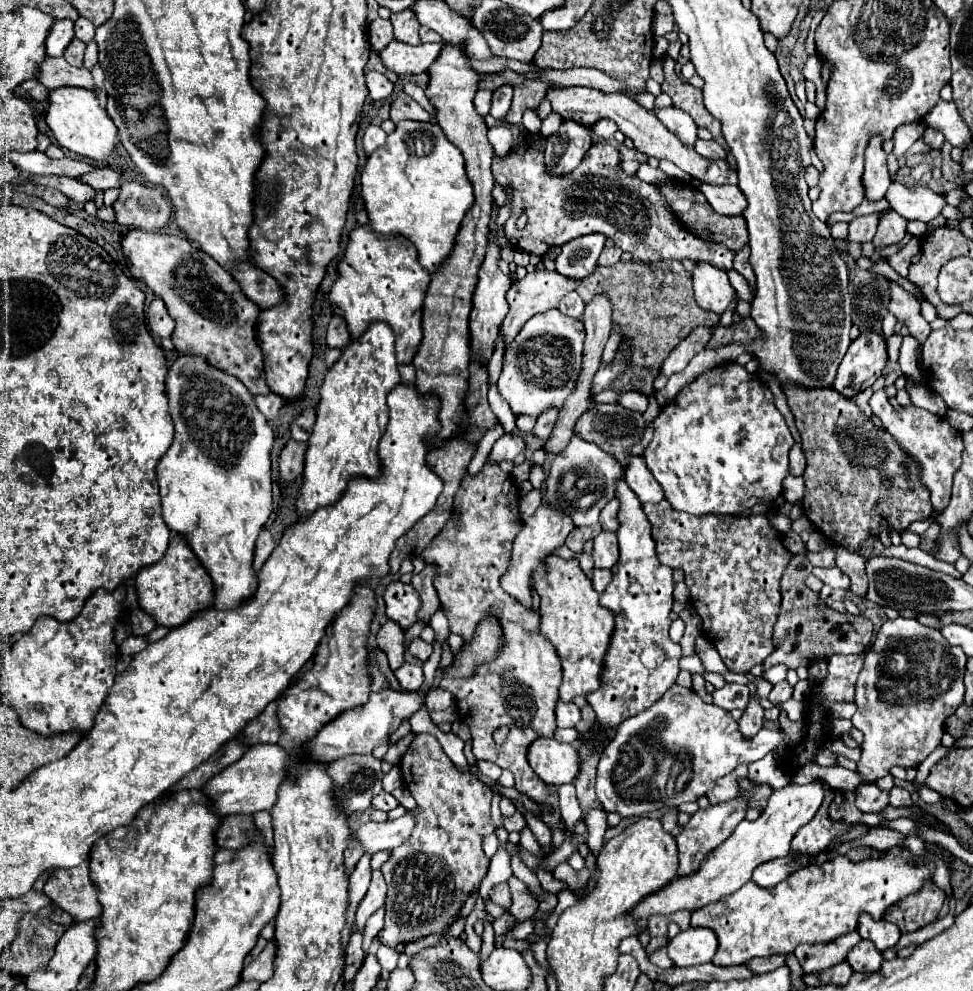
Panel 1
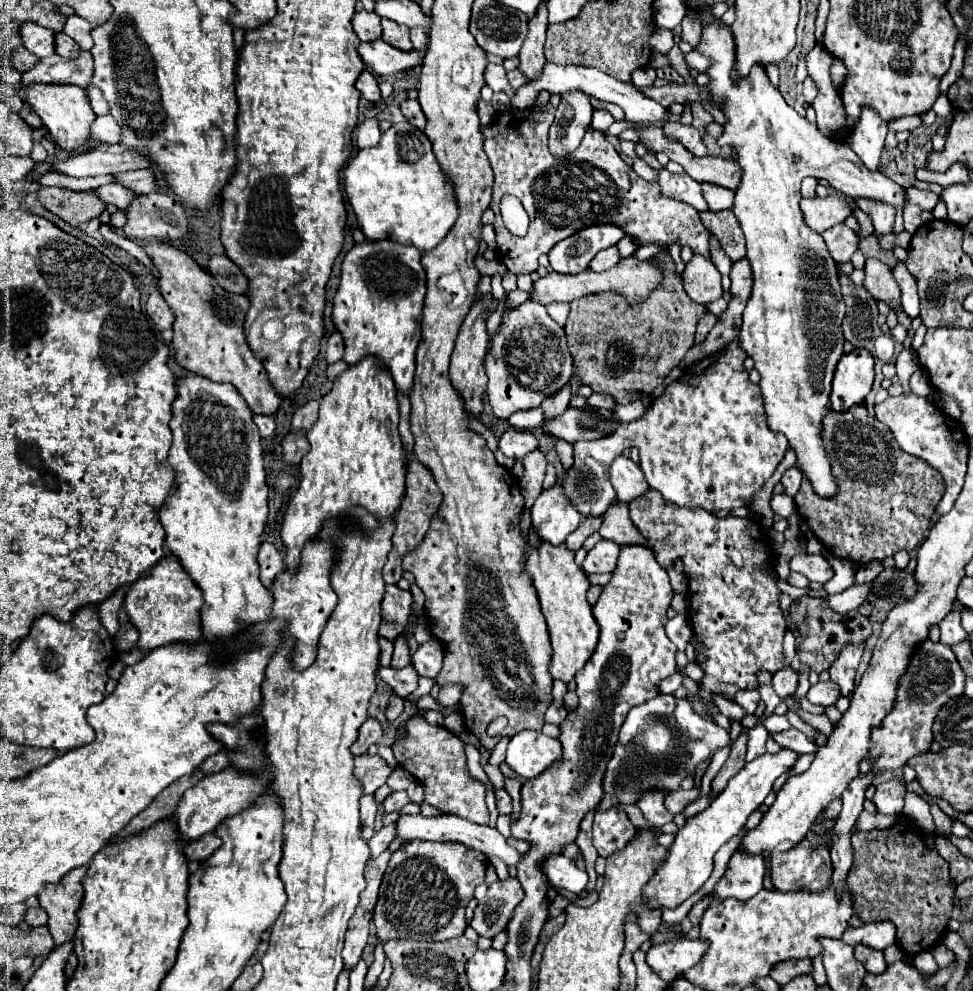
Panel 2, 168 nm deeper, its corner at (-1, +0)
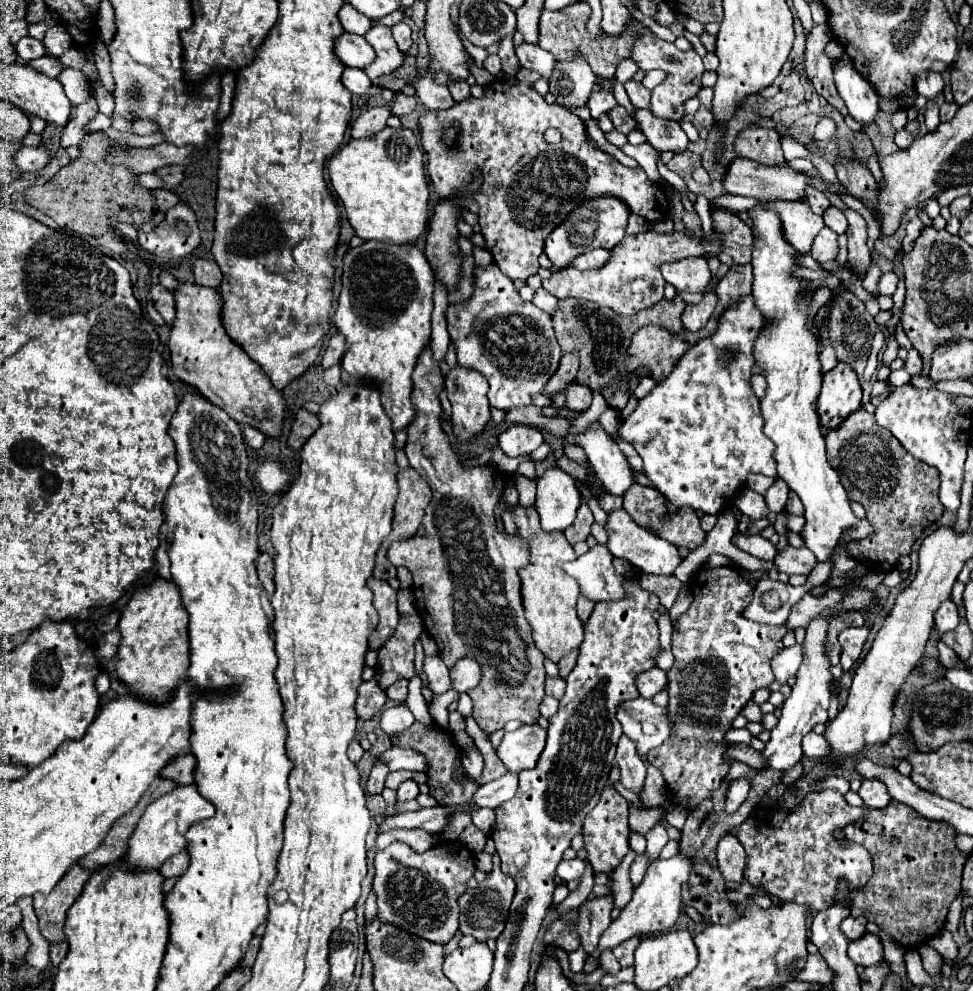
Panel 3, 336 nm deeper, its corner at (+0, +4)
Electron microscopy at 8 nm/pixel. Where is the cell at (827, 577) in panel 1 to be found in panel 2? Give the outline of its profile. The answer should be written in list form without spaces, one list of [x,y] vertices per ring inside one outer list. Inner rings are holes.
[[[796,554],[790,560],[790,570],[800,572],[810,582],[818,584],[826,584],[834,576],[834,570],[822,554]]]

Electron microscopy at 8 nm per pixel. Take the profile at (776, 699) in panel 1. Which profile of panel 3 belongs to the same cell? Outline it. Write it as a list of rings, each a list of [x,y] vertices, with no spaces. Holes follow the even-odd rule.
[[[795,644],[795,646],[791,646],[791,648],[783,648],[783,650],[771,660],[771,668],[773,668],[775,680],[777,680],[779,684],[787,684],[787,680],[797,674],[801,662],[803,662],[801,644]]]

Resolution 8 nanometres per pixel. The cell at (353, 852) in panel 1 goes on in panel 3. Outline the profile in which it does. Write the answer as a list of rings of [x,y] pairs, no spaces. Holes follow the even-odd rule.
[[[375,764],[371,768],[371,774],[369,774],[369,780],[365,784],[365,794],[367,796],[375,796],[375,794],[381,794],[381,790],[385,788],[385,776],[389,774],[389,768],[385,764]]]

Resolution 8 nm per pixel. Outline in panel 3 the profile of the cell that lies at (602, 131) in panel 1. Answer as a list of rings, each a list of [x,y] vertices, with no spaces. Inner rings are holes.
[[[593,92],[591,98],[589,98],[589,102],[587,102],[593,118],[599,118],[601,114],[609,112],[615,104],[617,104],[617,102],[615,102],[613,94],[603,94],[603,92]]]

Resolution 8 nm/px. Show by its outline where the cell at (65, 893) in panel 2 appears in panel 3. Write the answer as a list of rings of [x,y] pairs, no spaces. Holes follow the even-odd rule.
[[[75,864],[69,872],[57,882],[57,886],[49,894],[35,894],[33,906],[39,918],[39,930],[49,944],[63,942],[63,926],[67,918],[67,910],[81,894],[85,882],[89,878],[89,870]]]

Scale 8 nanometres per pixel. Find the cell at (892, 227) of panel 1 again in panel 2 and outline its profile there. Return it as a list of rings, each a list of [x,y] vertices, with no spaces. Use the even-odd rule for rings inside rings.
[[[856,198],[856,204],[862,212],[866,212],[874,224],[874,230],[878,234],[890,234],[894,228],[894,206],[878,200],[868,200],[868,198]]]

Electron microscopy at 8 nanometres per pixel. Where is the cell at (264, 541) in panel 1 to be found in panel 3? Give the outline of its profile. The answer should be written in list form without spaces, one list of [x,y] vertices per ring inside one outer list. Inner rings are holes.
[[[263,552],[257,558],[257,574],[259,574],[259,580],[263,582],[263,586],[267,590],[267,596],[271,598],[273,590],[275,590],[275,584],[273,584],[273,556],[271,554]]]

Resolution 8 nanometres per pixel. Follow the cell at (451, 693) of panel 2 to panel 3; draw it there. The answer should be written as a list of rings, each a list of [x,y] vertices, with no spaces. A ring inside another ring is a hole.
[[[463,658],[451,668],[451,688],[457,692],[467,692],[475,688],[479,680],[481,680],[481,668],[471,658]]]

